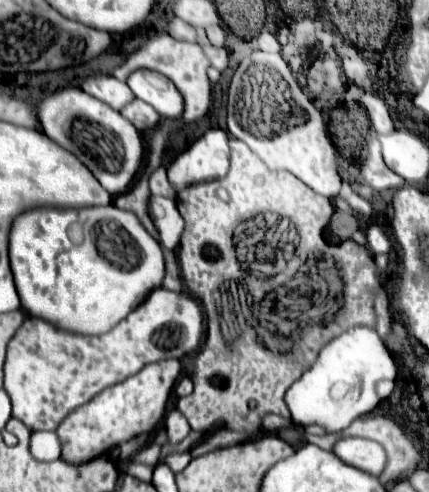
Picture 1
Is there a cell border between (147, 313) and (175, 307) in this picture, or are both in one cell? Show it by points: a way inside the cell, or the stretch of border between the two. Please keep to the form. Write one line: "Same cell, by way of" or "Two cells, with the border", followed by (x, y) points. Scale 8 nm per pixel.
Same cell, by way of (163, 317)

